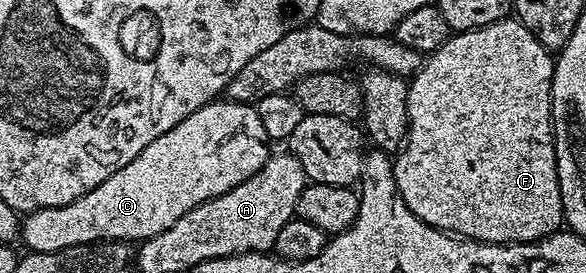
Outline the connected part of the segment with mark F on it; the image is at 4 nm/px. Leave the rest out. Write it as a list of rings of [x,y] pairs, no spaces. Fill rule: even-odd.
[[[517,18],[498,20],[484,28],[456,32],[436,52],[420,63],[419,71],[410,77],[407,86],[407,142],[393,160],[395,181],[405,206],[429,226],[460,238],[480,240],[482,244],[528,244],[544,240],[564,227],[563,199],[555,161],[555,133],[551,119],[551,79],[555,61],[552,53]]]

